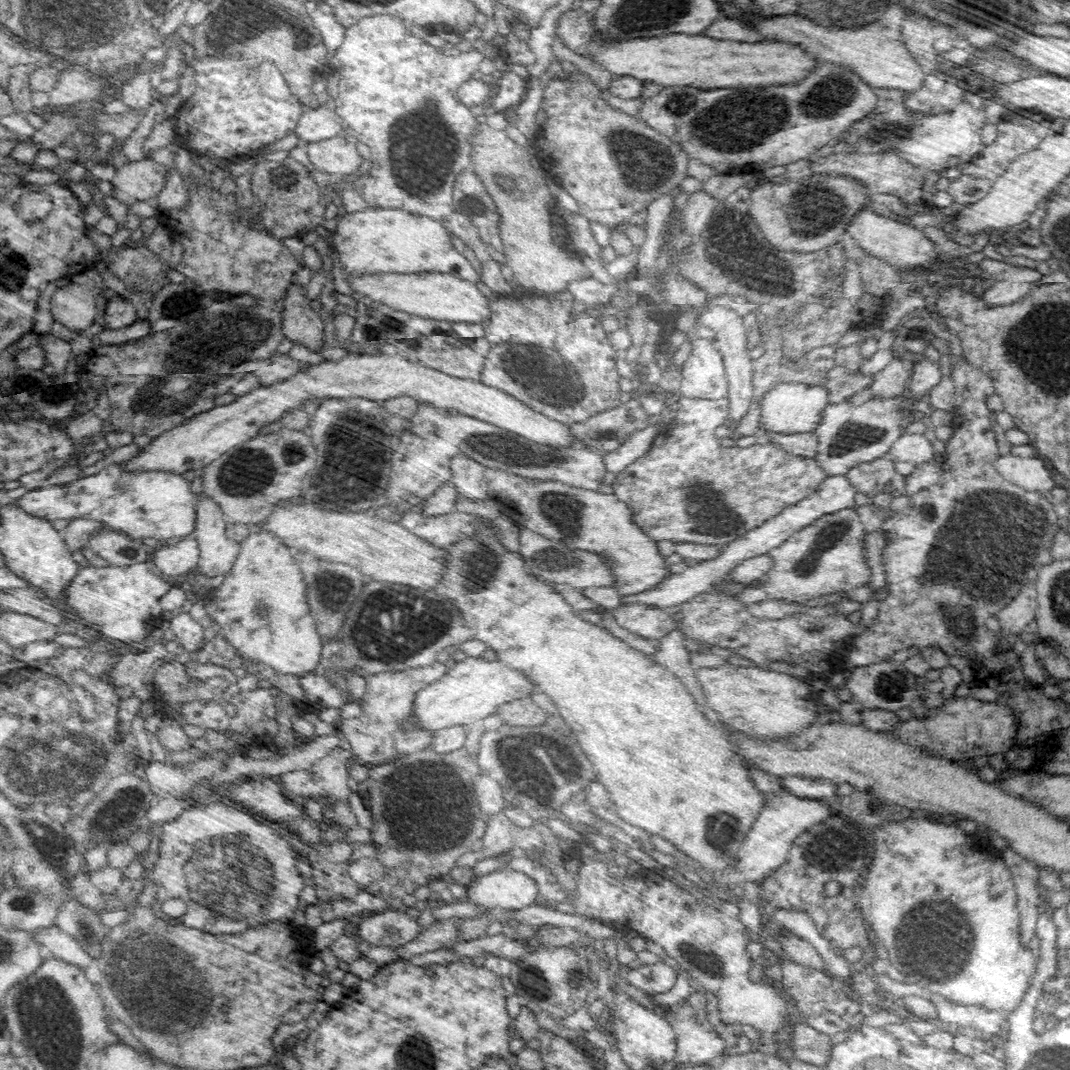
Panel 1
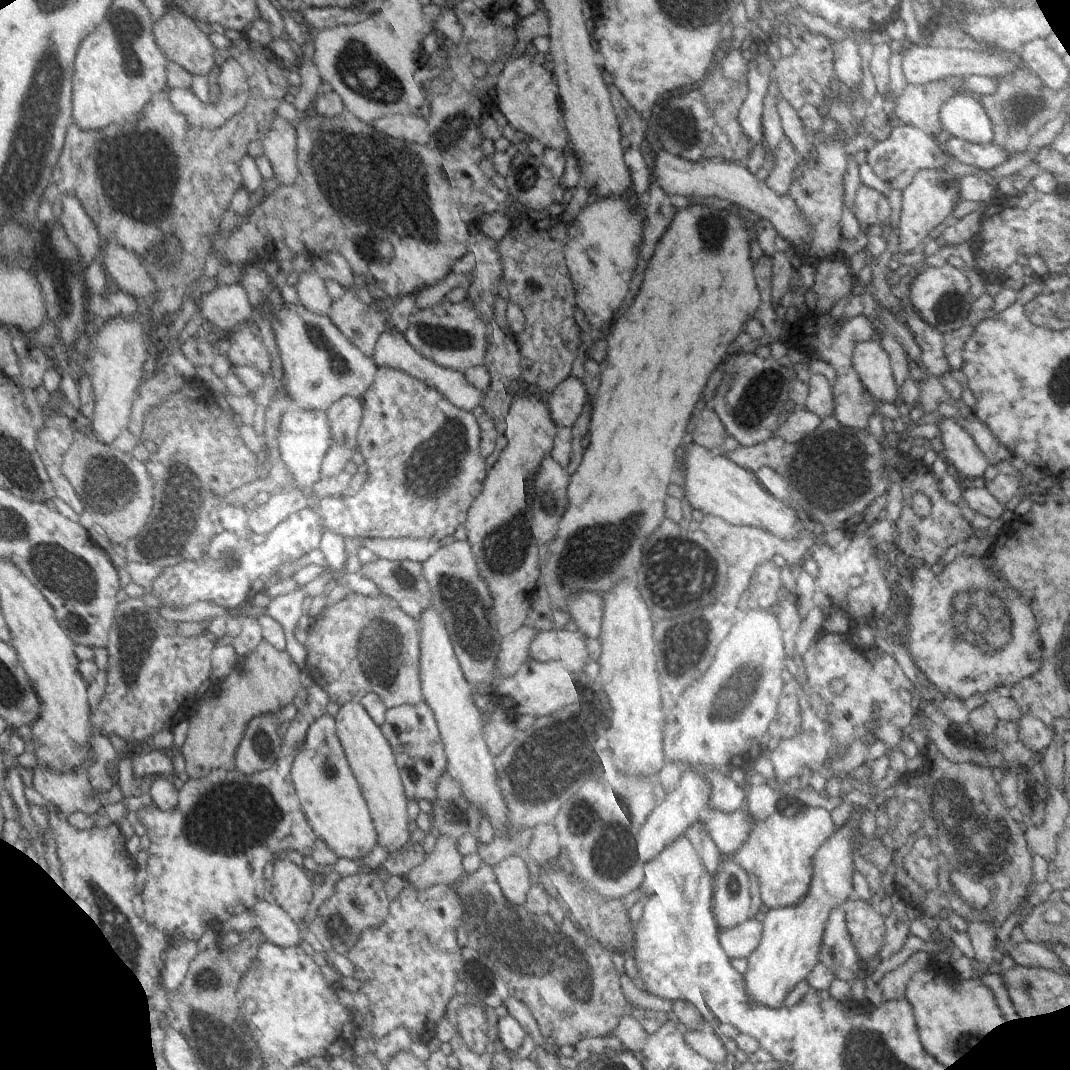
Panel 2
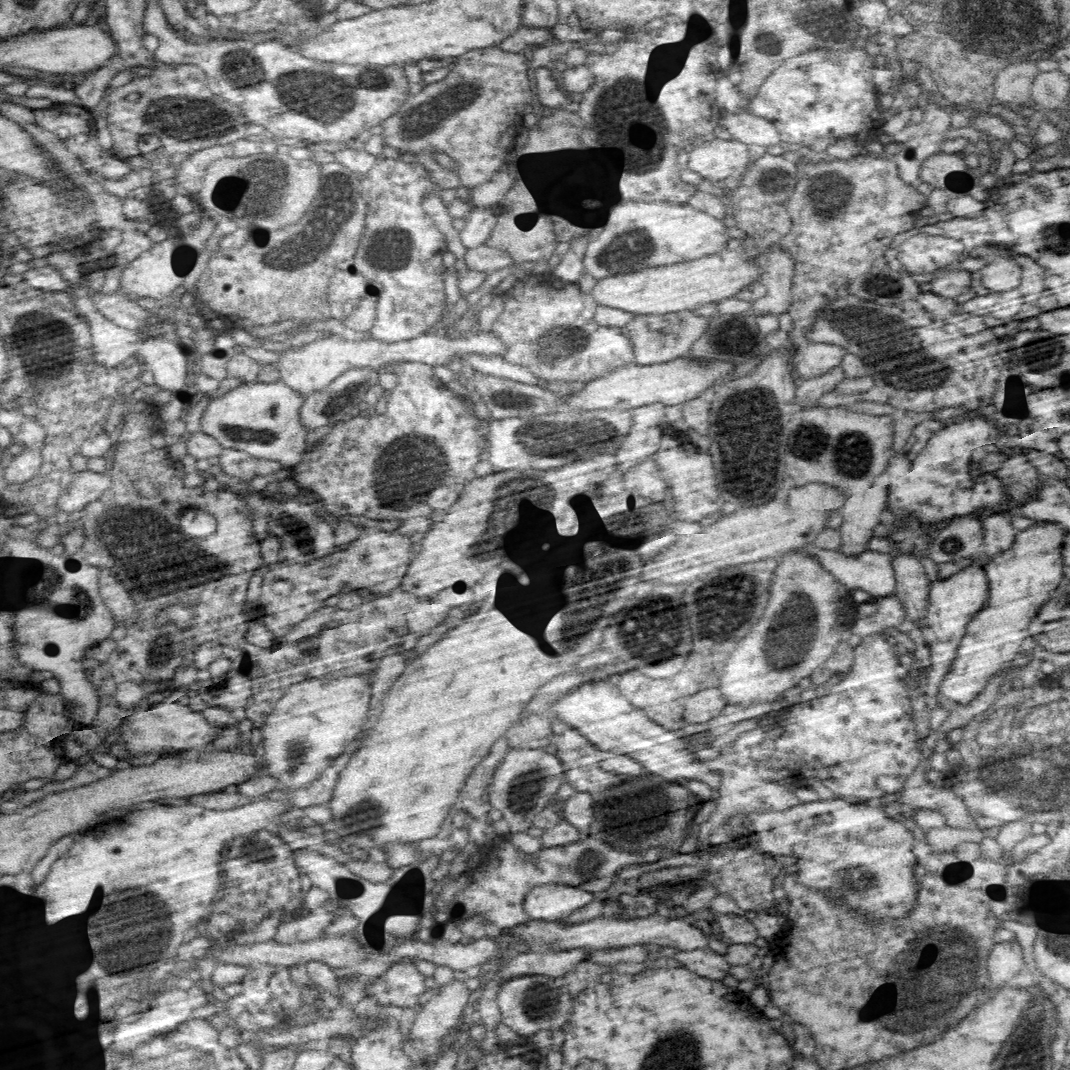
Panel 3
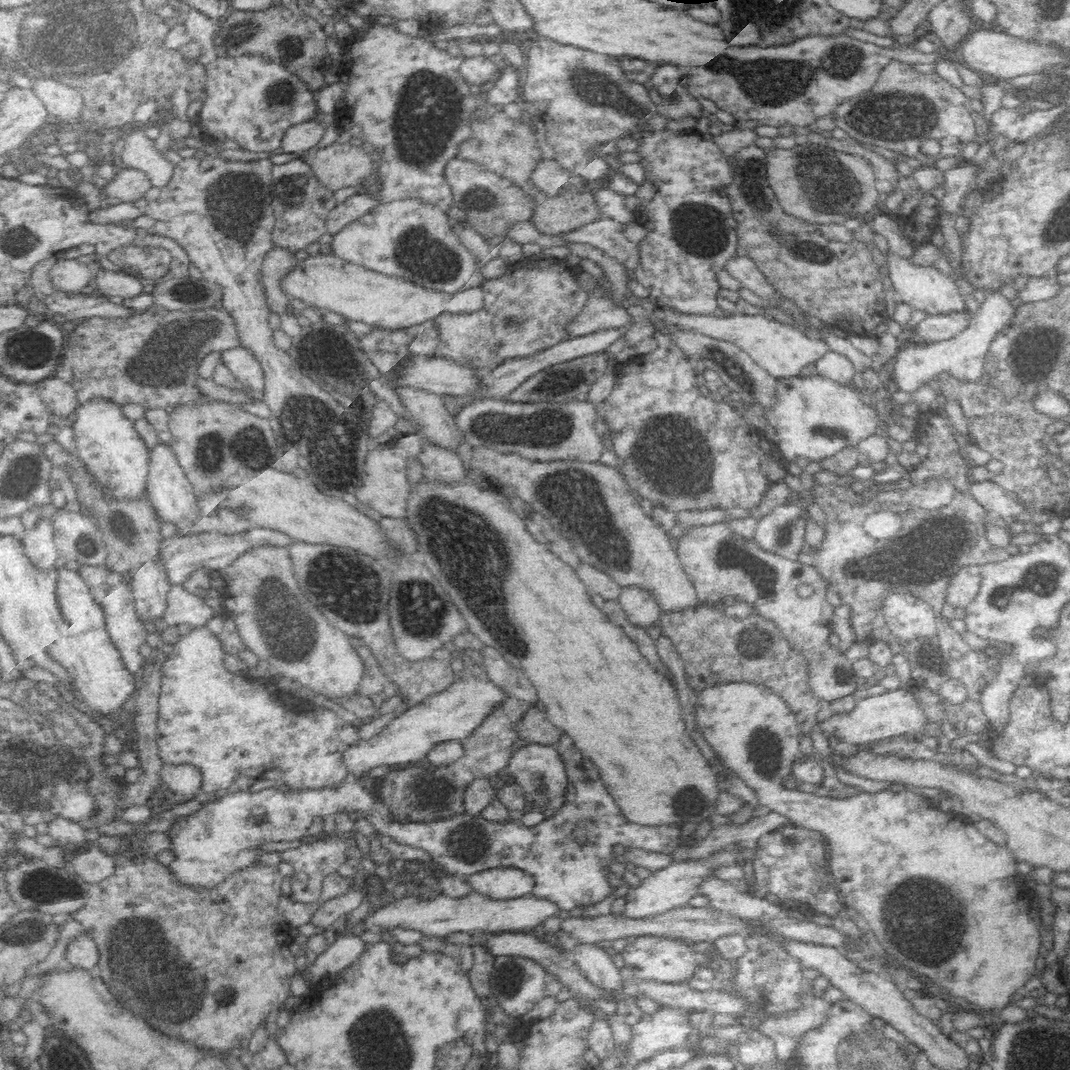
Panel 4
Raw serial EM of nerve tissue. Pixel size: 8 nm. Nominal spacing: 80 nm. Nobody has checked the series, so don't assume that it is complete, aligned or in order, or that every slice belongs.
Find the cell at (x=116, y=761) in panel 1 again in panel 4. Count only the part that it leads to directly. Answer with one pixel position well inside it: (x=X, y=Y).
(x=42, y=780)

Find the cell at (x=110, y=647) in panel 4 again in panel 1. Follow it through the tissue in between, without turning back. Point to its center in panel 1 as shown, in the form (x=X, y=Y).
(x=35, y=551)

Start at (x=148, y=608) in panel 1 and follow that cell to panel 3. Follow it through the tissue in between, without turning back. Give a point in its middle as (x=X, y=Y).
(x=952, y=601)

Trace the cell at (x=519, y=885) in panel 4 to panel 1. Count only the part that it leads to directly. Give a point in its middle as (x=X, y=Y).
(x=507, y=889)

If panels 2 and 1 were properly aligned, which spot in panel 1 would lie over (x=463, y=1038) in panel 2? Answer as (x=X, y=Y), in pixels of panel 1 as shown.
(x=140, y=258)

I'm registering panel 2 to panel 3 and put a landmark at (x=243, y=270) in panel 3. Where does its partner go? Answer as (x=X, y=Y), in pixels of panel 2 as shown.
(x=171, y=434)

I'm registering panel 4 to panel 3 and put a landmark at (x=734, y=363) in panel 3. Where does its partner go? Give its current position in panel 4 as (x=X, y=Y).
(x=321, y=375)

